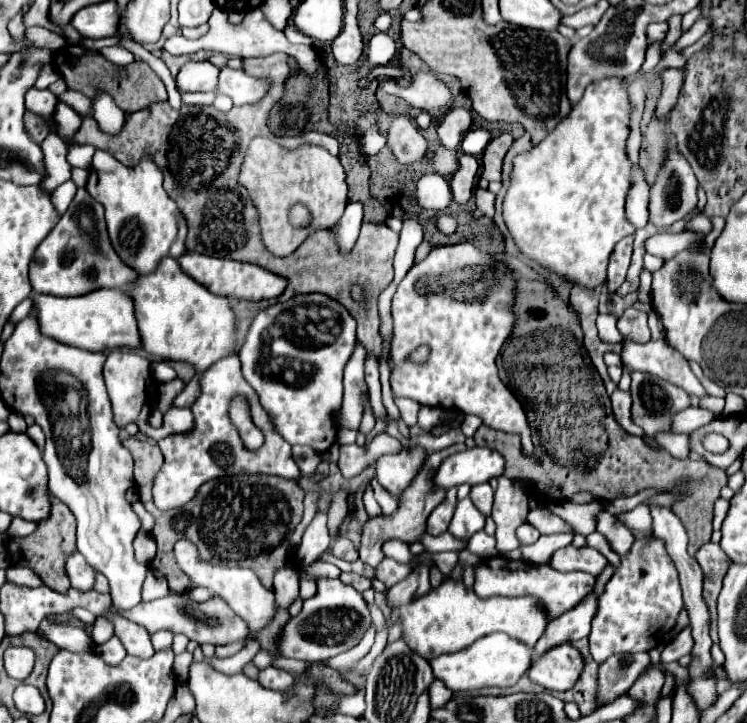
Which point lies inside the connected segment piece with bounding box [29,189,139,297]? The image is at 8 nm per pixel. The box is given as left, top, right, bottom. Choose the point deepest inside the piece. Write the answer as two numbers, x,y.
76,257

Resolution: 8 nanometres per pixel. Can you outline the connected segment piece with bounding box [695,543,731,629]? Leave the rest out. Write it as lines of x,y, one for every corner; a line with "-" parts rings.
705,543
695,559
699,561
703,573
705,573
705,589
703,589
703,597
709,605
711,611
711,625
715,629
717,625
717,595
723,587
723,577
731,565
731,559
727,557
727,553
719,547
719,543

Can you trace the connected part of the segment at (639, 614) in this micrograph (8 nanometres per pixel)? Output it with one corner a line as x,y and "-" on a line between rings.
653,535
637,539
631,553
621,557
619,569
599,599
599,611
593,619
593,629
589,635
593,659
601,665
607,657
617,653
637,653
657,647
675,627
681,609
683,599
677,569
667,555
663,541

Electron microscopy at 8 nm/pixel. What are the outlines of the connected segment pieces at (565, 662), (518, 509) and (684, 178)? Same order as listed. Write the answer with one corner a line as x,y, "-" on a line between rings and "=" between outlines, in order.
563,643
547,651
543,657
535,659
527,675
531,681
543,685
549,691
569,691
579,679
581,671
583,671
581,653
573,645
=
507,477
499,479
499,487
495,491
495,505
493,505
493,521
497,525
497,553
511,553
519,547
515,537
515,529
525,521
529,507
527,507
527,493
521,493
519,483
=
671,149
669,161
661,169
657,181
651,185
649,219
657,227
671,225
687,217
697,205
697,177
687,165
685,157

